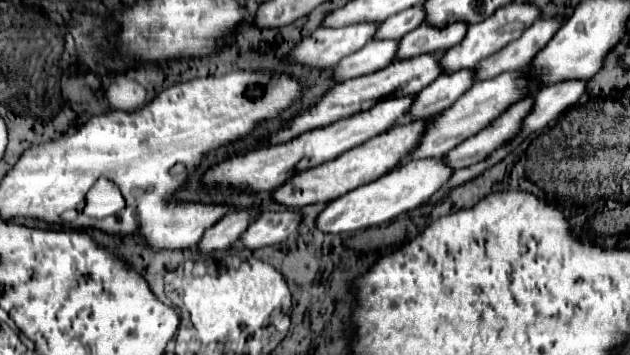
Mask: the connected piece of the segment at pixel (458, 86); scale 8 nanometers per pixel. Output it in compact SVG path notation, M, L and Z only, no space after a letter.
M462 68L452 74L442 74L434 84L426 86L418 94L418 104L414 104L412 120L418 116L434 116L434 112L442 112L450 108L466 90L470 90L476 82L476 68Z

